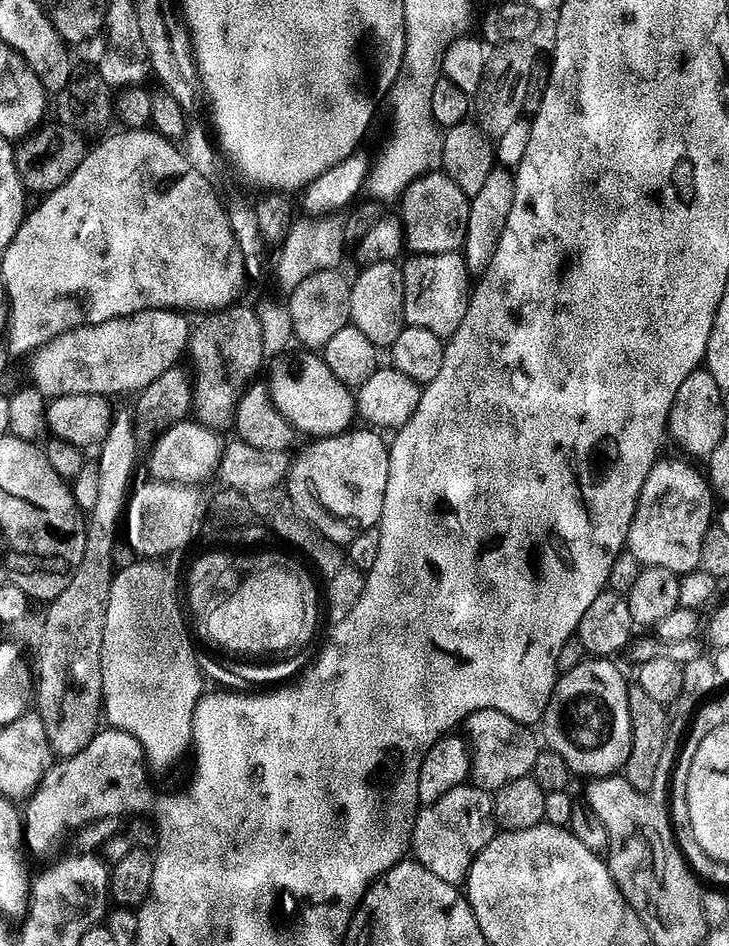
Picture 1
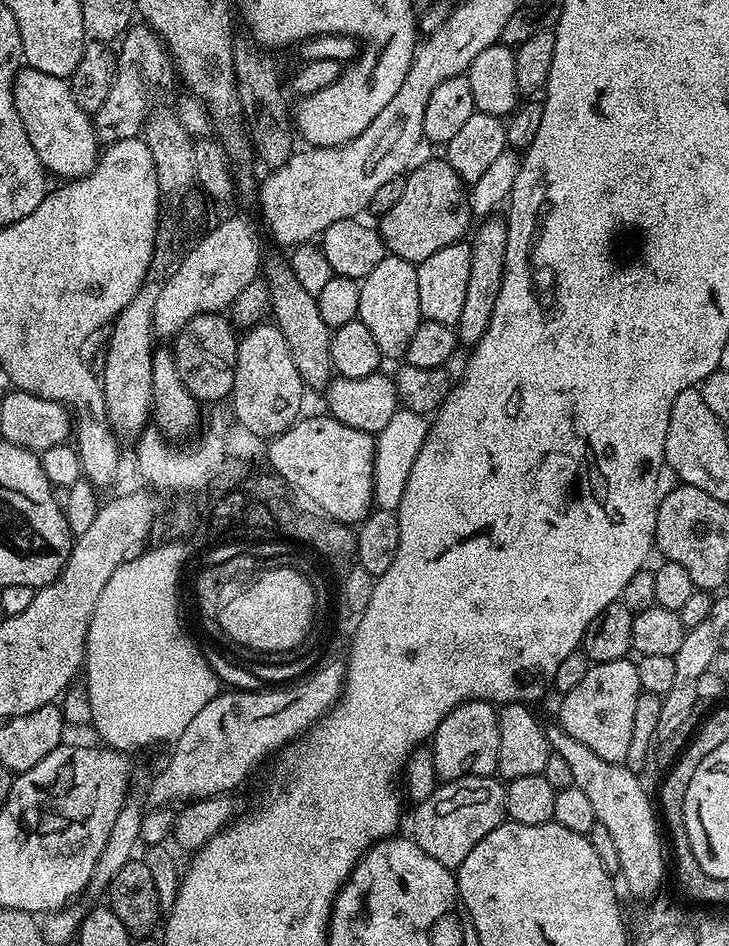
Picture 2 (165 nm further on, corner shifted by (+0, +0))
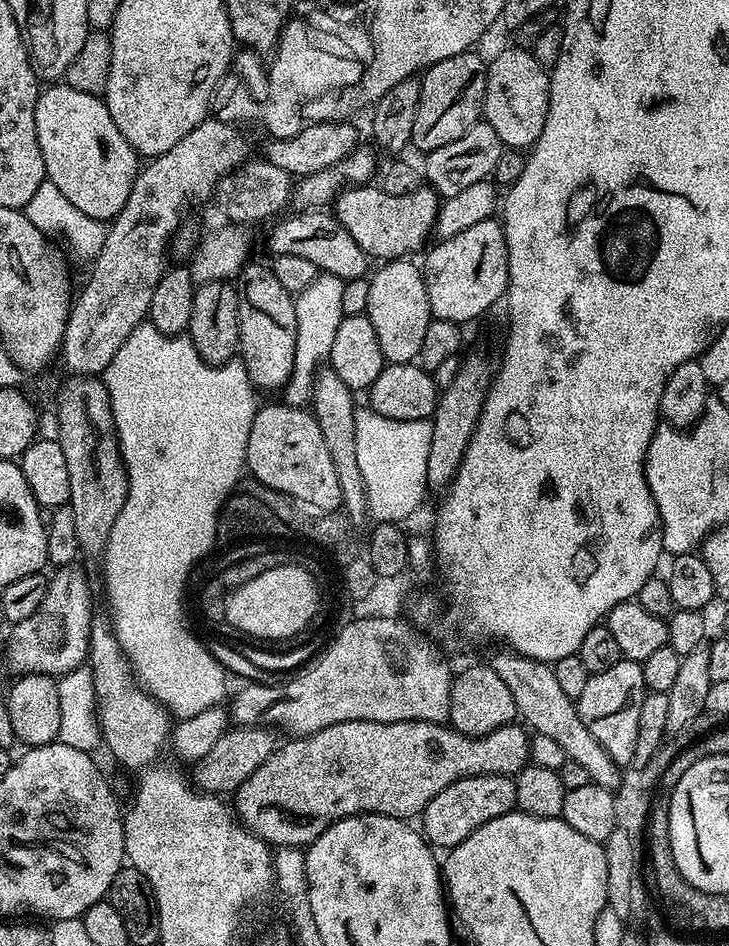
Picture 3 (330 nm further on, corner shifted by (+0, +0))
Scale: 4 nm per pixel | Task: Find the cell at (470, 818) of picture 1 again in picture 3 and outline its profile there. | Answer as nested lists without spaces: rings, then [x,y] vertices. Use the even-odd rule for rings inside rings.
[[[467,776],[442,790],[424,808],[422,835],[429,845],[436,850],[447,850],[458,846],[478,826],[486,826],[494,818],[513,811],[516,808],[516,782],[511,776]]]

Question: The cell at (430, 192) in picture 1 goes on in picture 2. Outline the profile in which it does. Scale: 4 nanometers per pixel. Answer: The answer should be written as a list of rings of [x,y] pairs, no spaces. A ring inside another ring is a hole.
[[[447,159],[418,164],[404,176],[402,198],[398,198],[398,202],[394,202],[394,206],[390,206],[390,210],[379,217],[378,223],[385,249],[391,255],[415,265],[430,258],[430,254],[438,254],[442,246],[461,243],[469,235],[468,223],[474,220],[468,206],[466,185]]]

